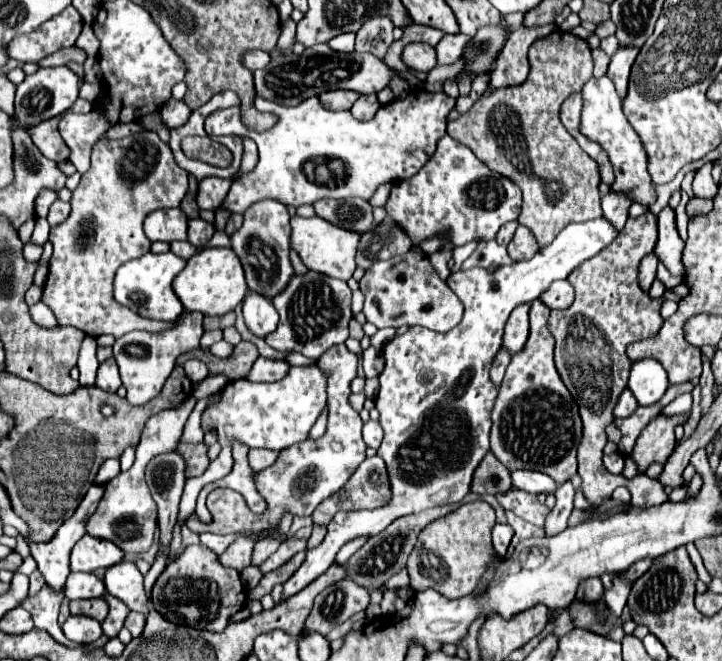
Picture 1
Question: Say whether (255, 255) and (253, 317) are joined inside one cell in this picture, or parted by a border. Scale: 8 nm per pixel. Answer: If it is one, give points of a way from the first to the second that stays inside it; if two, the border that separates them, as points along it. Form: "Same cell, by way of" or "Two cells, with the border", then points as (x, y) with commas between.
Two cells, with the border (249, 292), (258, 293), (259, 296), (266, 297), (267, 300), (273, 300)

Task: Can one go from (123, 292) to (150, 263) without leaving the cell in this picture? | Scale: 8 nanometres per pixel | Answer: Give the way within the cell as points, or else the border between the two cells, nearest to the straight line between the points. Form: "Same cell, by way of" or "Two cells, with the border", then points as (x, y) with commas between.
Same cell, by way of (119, 287)

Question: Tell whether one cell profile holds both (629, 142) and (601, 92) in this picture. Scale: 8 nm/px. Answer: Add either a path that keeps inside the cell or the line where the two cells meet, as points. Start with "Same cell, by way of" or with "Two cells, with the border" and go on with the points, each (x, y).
Same cell, by way of (620, 137)

